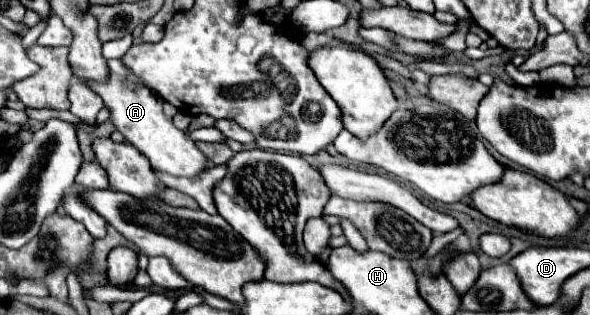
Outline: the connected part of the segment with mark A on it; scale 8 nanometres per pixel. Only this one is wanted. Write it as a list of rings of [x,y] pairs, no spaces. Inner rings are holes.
[[[109,76],[103,82],[79,78],[79,82],[87,84],[95,94],[101,96],[103,106],[111,114],[113,126],[127,138],[129,144],[133,144],[143,156],[147,156],[153,168],[173,176],[189,176],[189,178],[205,170],[207,158],[187,136],[187,132],[177,130],[171,118],[163,114],[163,100],[159,98],[159,94],[155,94],[149,88],[129,88],[121,78],[115,78],[115,76]]]

